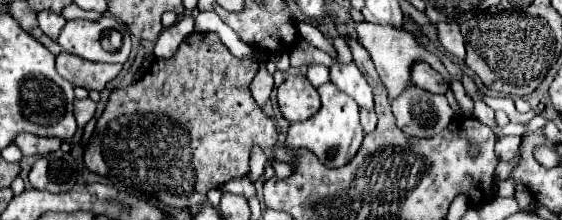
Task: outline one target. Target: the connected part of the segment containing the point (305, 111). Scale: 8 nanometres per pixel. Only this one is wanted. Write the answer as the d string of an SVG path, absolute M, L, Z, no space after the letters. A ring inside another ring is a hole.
M289 75L277 87L277 103L289 123L305 121L321 107L317 89L303 75Z

